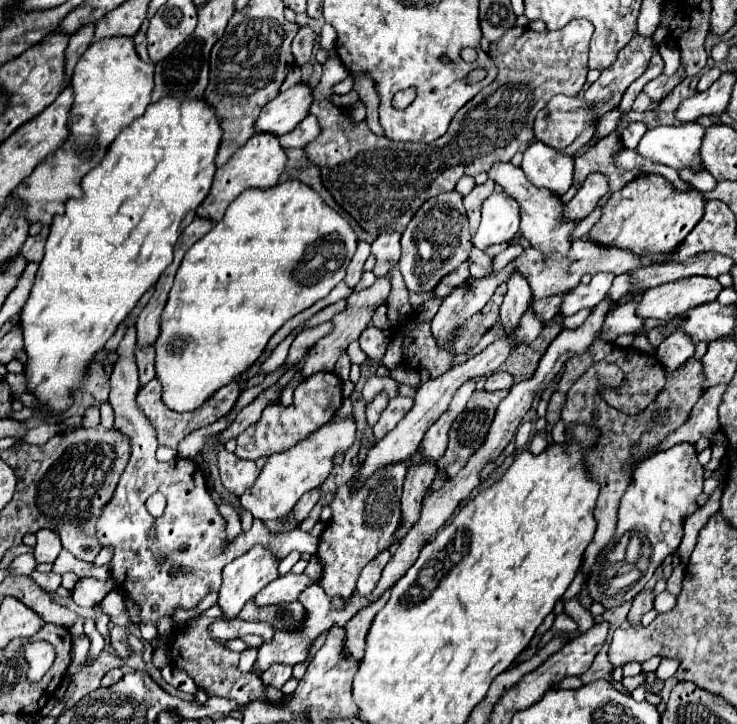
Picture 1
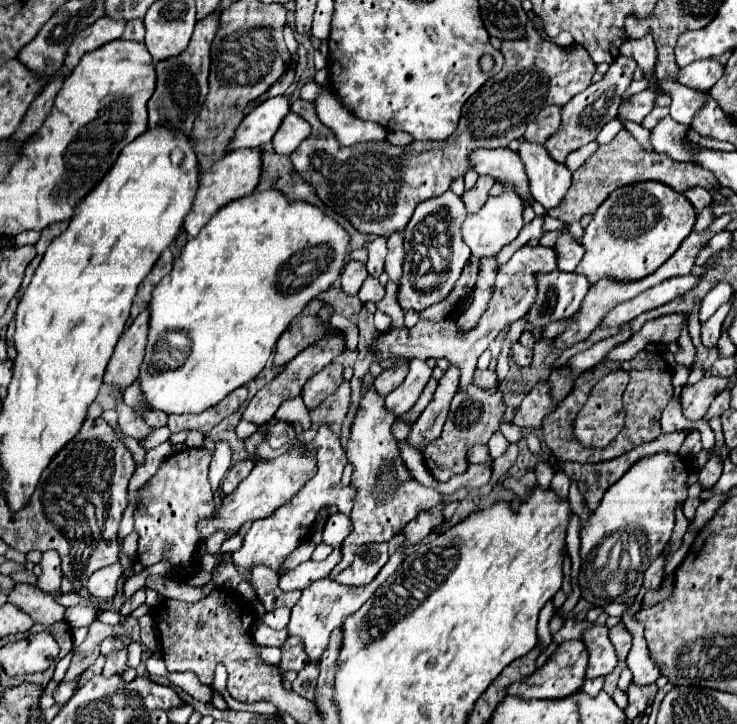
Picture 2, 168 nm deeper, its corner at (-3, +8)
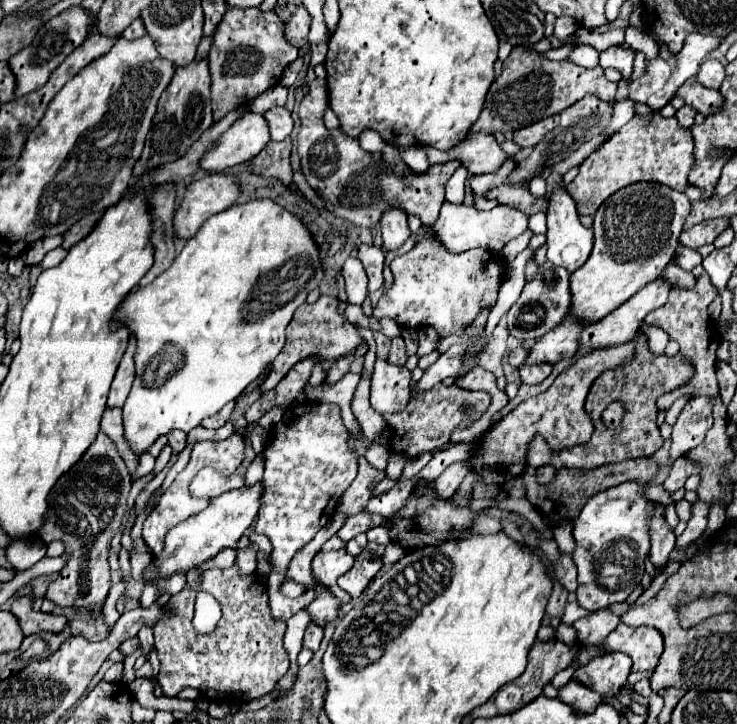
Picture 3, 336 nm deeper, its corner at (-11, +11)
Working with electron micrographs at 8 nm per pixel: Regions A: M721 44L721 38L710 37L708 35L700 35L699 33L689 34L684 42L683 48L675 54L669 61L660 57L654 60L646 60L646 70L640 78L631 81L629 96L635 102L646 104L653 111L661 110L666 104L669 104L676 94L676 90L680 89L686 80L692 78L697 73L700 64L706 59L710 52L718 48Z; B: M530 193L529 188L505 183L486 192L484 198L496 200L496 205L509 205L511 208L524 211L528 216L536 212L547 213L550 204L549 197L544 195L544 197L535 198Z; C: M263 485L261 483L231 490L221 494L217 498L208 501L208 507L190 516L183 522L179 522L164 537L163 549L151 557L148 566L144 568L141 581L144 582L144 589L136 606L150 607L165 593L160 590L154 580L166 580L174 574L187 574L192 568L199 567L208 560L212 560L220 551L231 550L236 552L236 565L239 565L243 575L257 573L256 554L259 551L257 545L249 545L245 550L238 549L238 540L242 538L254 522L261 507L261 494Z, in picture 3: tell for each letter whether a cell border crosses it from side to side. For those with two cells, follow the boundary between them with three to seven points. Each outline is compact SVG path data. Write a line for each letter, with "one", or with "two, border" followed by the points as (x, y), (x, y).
A: one
B: one
C: one

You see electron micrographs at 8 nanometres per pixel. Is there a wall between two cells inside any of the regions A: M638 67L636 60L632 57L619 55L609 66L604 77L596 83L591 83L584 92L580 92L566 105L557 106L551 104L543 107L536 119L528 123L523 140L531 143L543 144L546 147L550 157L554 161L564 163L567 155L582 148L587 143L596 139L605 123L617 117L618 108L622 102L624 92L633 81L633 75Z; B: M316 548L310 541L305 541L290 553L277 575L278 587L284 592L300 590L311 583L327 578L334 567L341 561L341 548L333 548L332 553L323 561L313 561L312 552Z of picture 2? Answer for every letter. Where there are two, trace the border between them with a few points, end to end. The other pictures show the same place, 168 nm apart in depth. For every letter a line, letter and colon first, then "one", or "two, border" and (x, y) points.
A: two, border (562, 106), (560, 112), (562, 124), (543, 144)
B: two, border (311, 558), (296, 566), (282, 571)

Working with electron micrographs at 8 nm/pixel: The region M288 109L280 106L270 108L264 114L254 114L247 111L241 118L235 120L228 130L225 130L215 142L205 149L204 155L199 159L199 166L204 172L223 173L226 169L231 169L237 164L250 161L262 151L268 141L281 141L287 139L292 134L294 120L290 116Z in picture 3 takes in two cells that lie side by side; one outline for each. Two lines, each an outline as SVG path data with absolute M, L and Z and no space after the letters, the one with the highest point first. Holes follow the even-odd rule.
M282 106L264 112L263 118L268 121L271 141L281 141L290 137L294 128L294 120L290 114L291 112Z
M247 111L205 149L199 166L204 172L223 173L255 158L268 141L271 141L268 121L263 114Z

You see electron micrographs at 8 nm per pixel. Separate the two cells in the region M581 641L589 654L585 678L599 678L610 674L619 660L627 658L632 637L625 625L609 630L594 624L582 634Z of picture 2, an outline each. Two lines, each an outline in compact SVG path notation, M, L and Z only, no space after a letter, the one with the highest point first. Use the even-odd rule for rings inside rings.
M594 624L582 634L581 641L584 641L589 654L585 678L606 676L616 668L619 660L609 639L608 627Z
M625 625L613 627L609 630L609 639L612 641L618 660L625 660L631 649L632 637Z

